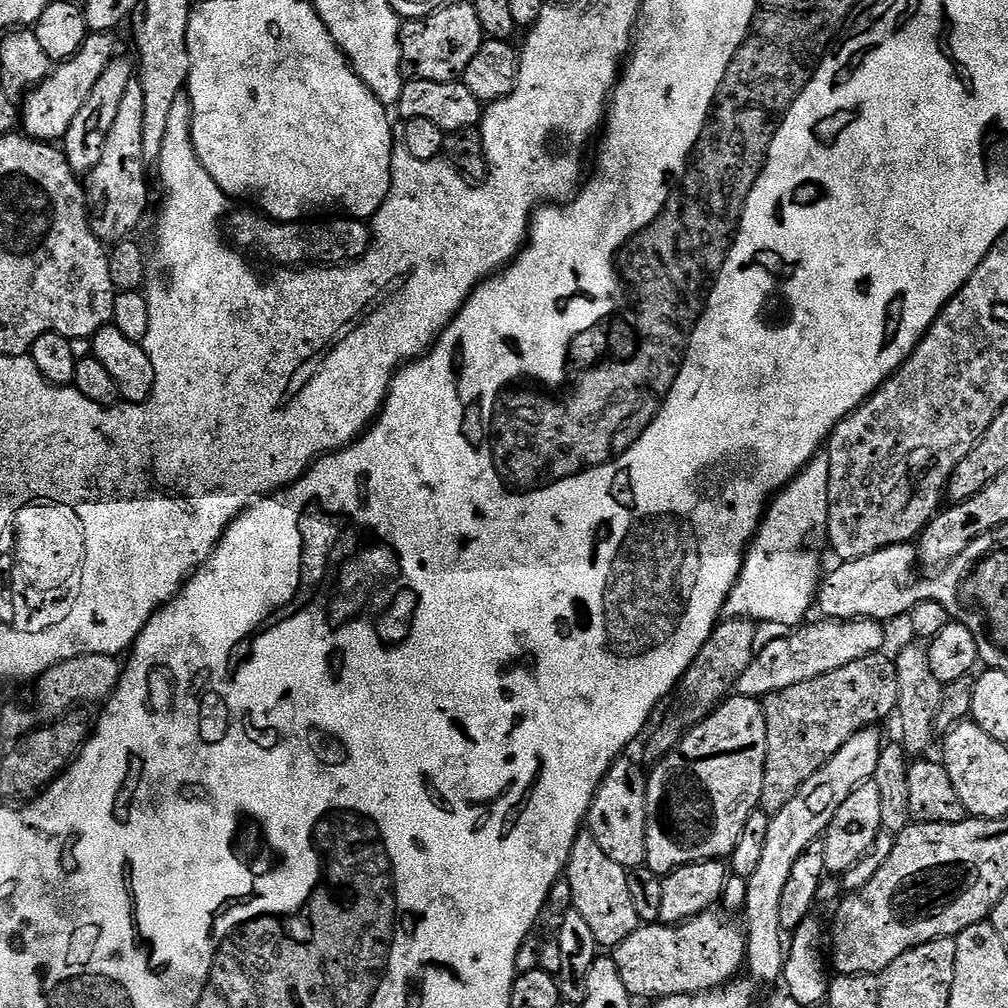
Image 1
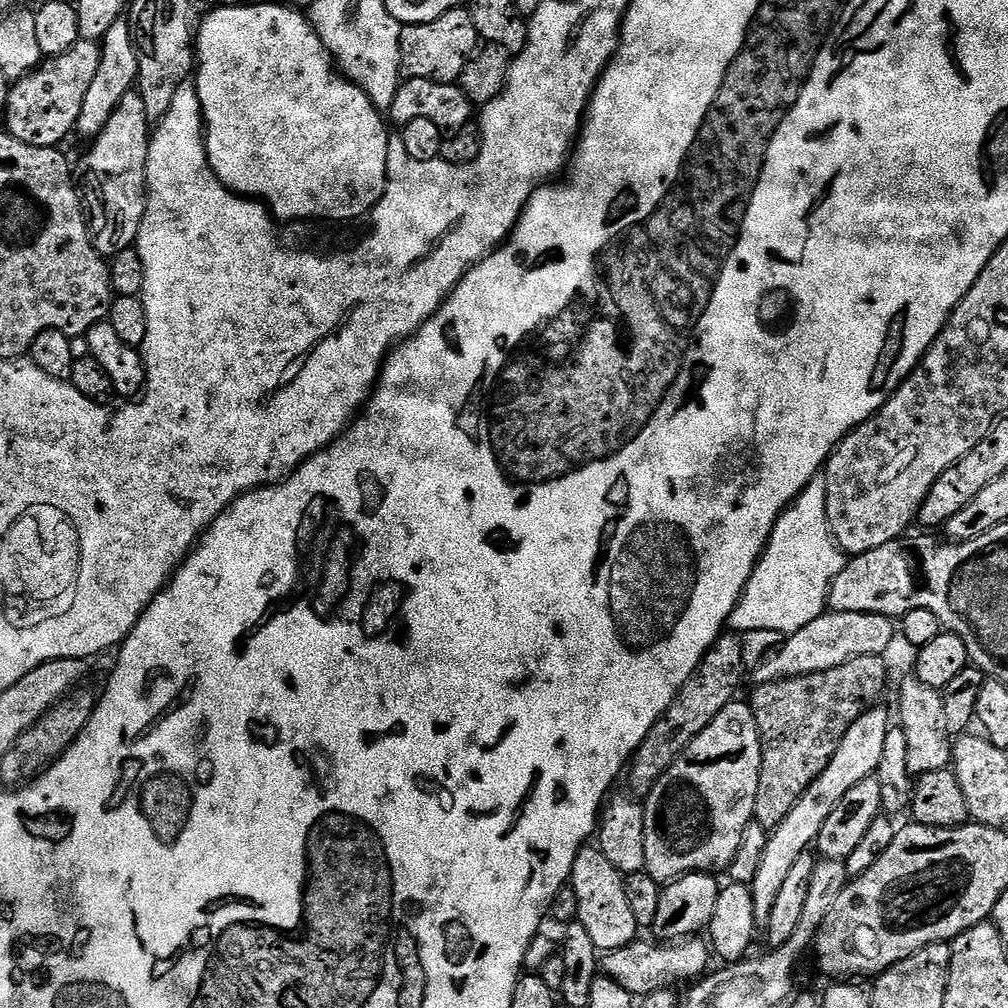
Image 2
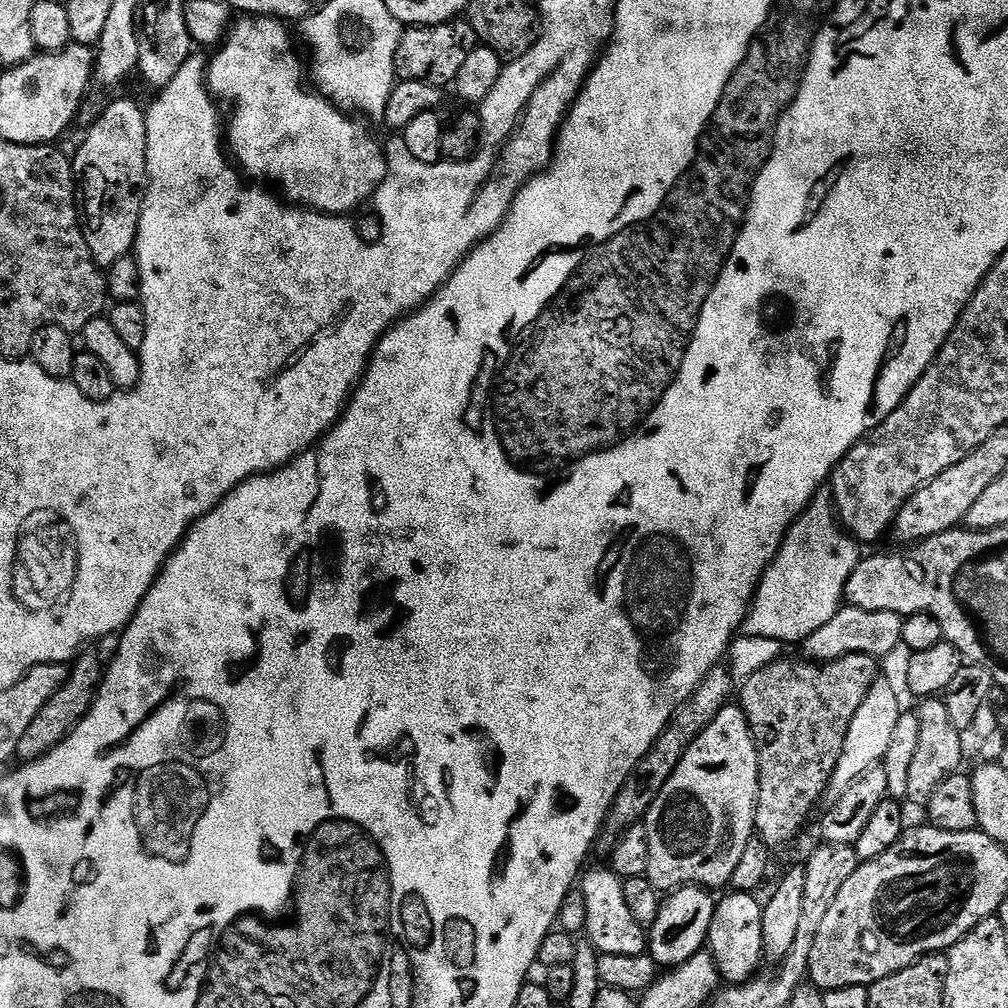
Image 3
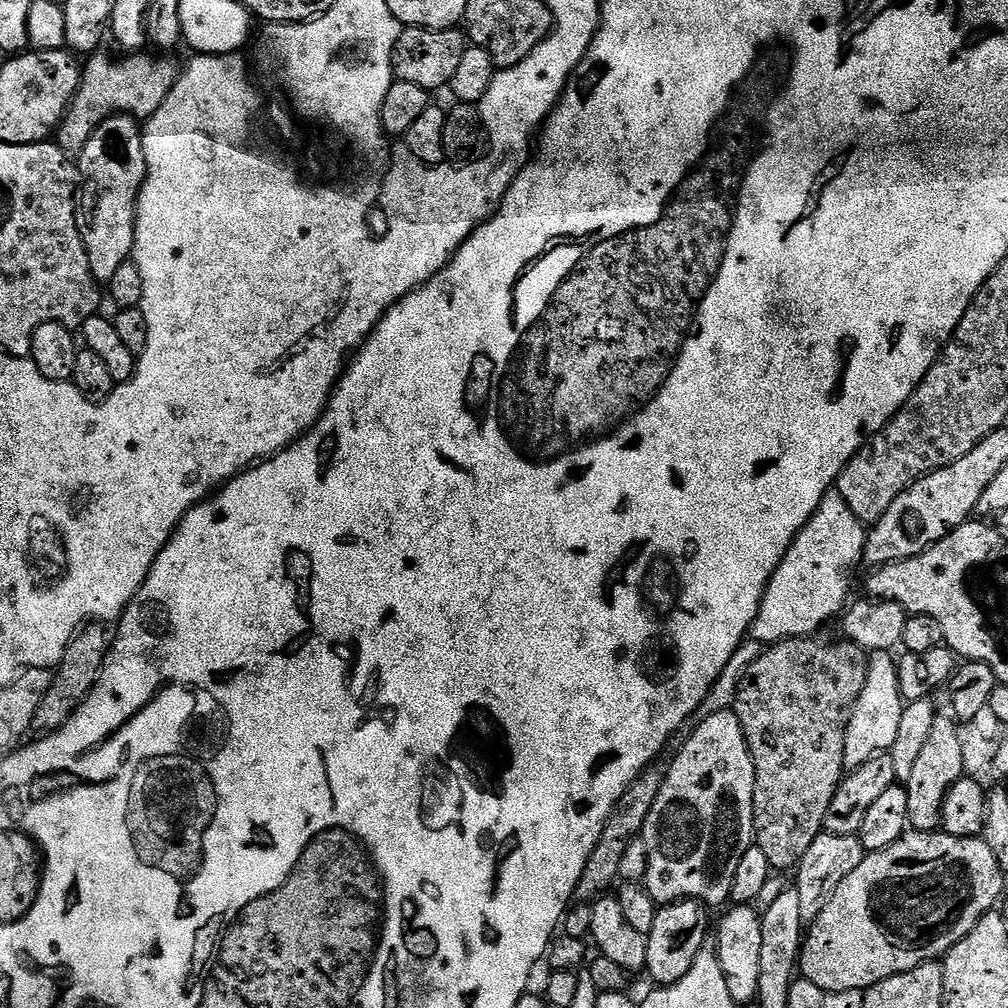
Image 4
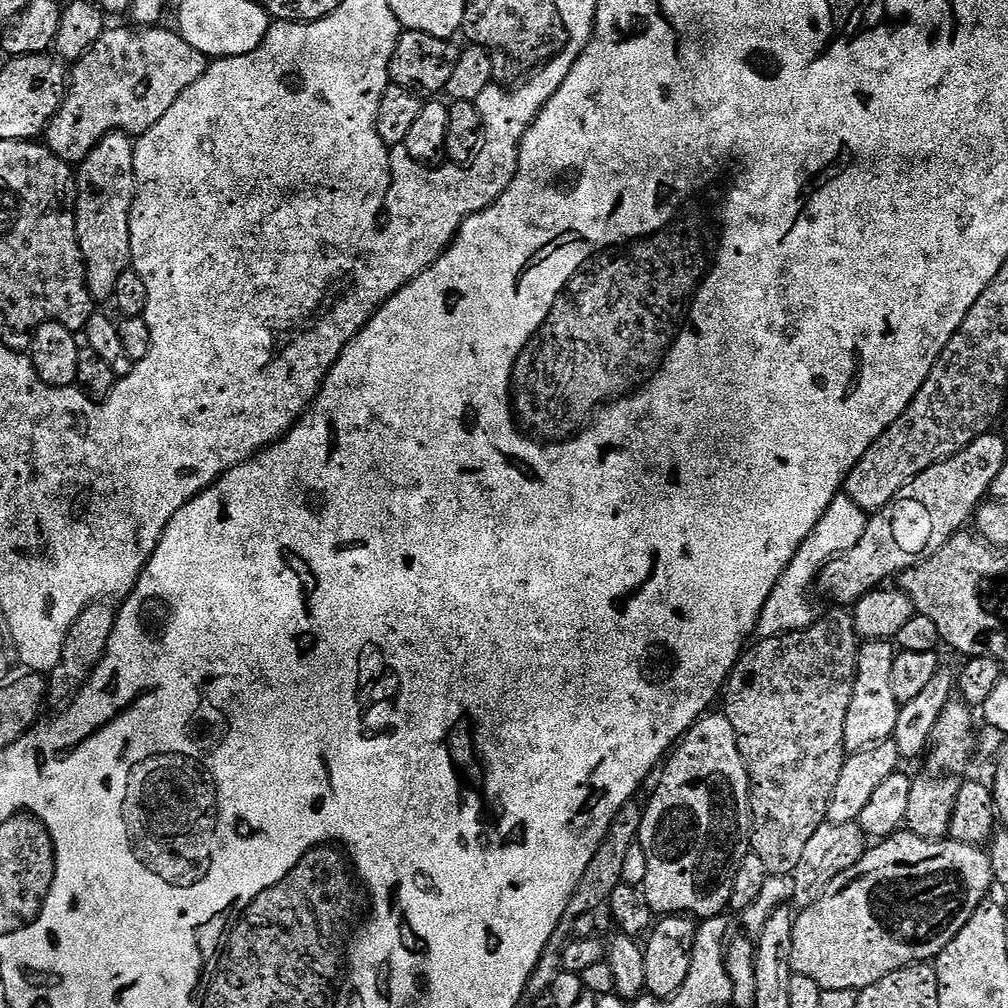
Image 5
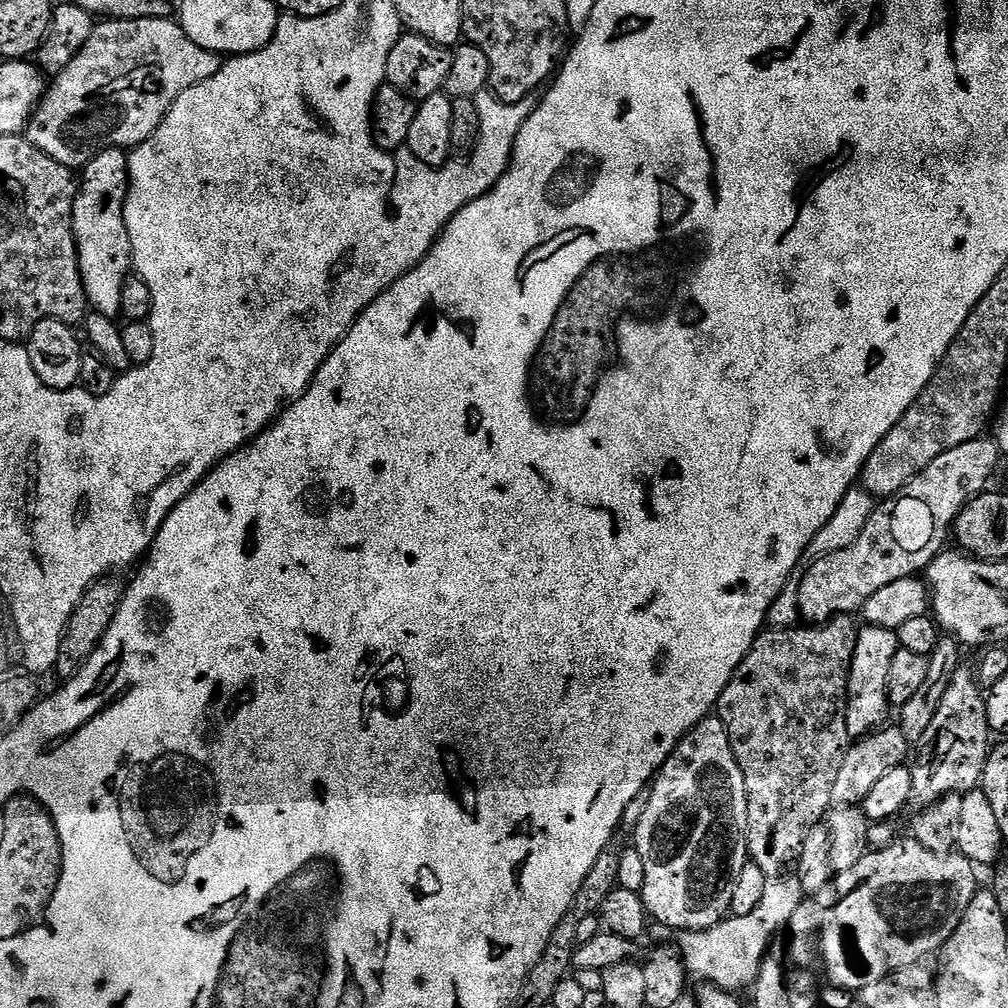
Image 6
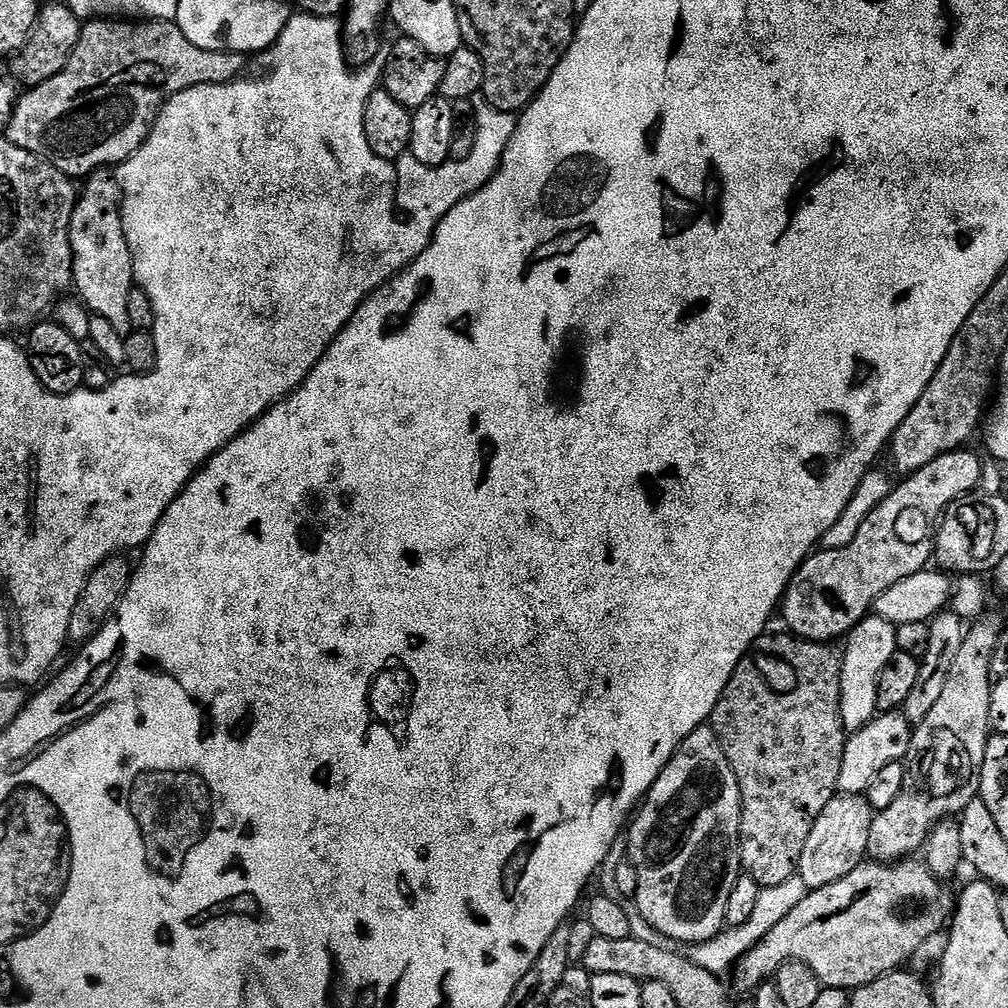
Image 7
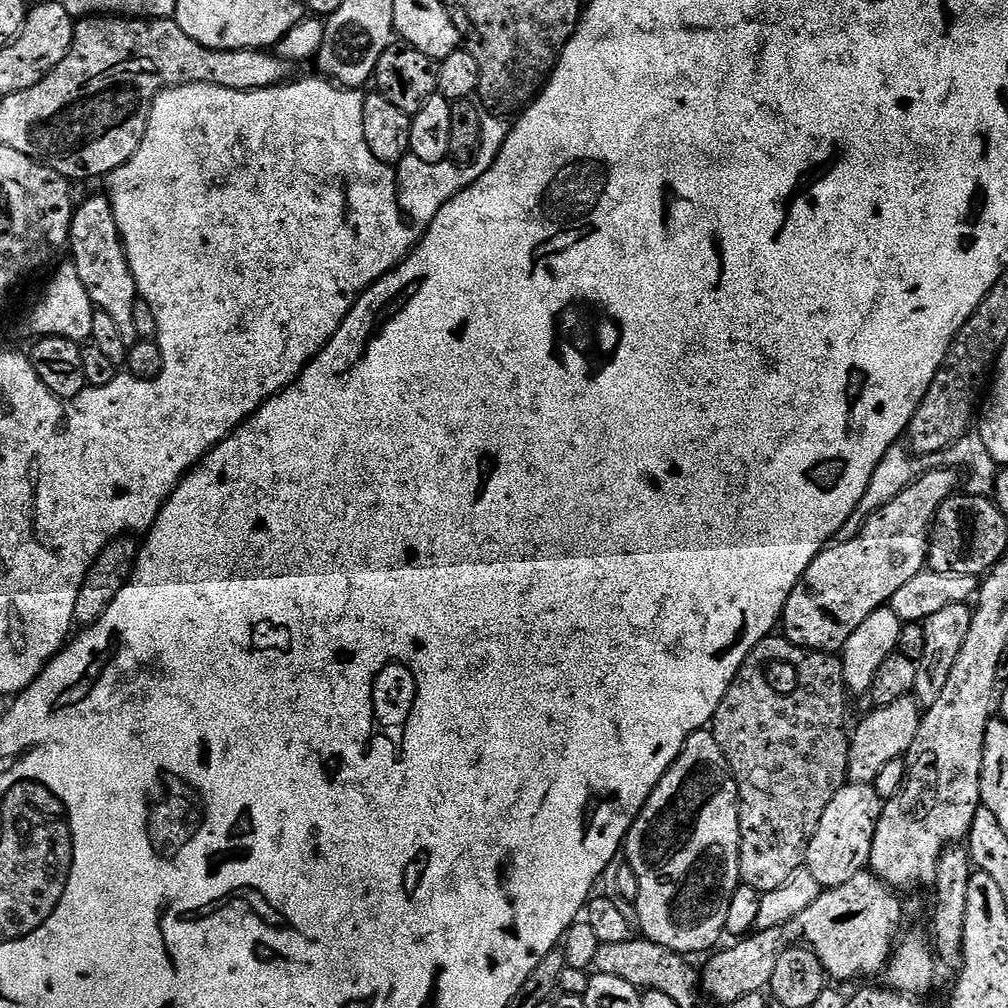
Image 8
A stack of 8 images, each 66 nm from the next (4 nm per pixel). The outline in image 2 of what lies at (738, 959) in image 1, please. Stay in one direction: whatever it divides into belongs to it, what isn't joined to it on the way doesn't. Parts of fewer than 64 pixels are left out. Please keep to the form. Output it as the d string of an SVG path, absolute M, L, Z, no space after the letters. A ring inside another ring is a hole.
M640 938L618 950L603 953L603 975L618 982L618 986L622 986L622 990L629 992L633 998L643 998L654 992L675 989L675 984L680 984L683 980L695 981L709 971L710 948L703 939L689 938L679 942L651 943L647 944Z

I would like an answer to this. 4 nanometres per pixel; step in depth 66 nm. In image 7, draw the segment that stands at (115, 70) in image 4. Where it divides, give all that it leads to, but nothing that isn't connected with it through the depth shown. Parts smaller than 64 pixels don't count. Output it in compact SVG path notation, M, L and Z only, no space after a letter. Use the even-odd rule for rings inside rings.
M97 18L89 20L81 27L80 41L78 46L74 46L74 54L70 54L70 58L66 62L66 66L58 74L54 74L54 78L50 78L46 82L29 87L28 92L19 97L16 102L16 108L12 112L12 116L8 119L6 129L6 138L14 146L22 146L22 150L26 150L30 154L39 156L42 160L47 160L49 164L64 172L69 178L87 178L93 172L107 169L108 164L119 166L124 161L129 160L137 150L139 150L148 135L152 132L156 120L160 117L160 109L164 107L164 103L182 90L193 88L194 86L206 86L207 84L229 84L232 80L241 79L244 68L244 60L246 60L243 52L215 52L214 50L202 50L202 46L194 46L194 42L190 42L190 38L186 38L186 34L182 34L182 30L175 22L168 23L166 21L146 20L143 22L129 22L124 18Z

